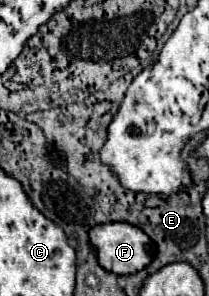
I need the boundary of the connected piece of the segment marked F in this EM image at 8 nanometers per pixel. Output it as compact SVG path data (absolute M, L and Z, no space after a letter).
M130 223L96 225L88 231L88 237L96 249L98 265L114 275L136 273L152 259L152 243L148 235Z

